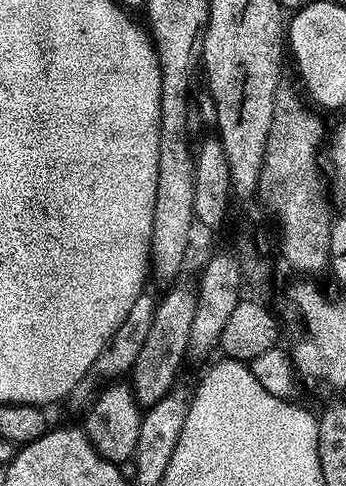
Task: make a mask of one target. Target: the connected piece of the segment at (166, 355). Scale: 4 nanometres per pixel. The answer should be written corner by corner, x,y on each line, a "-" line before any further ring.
169,287
165,291
168,293
159,298
154,322
150,322
150,334
146,334
146,342
138,353
138,362
134,362
130,373
132,397
144,410
153,408
177,387
176,375
180,372
180,363
188,356
190,325
194,323
196,295
190,288
188,290
180,287

